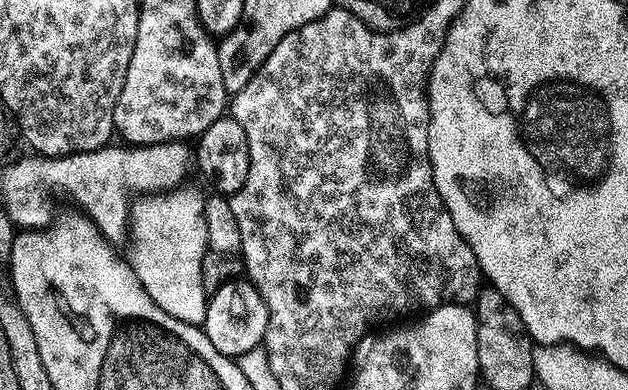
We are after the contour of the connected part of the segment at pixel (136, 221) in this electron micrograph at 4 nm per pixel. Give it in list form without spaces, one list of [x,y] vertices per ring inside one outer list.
[[[180,185],[163,193],[148,193],[131,204],[130,238],[127,240],[126,258],[134,269],[138,281],[142,281],[142,289],[150,293],[150,301],[158,305],[158,309],[166,309],[170,317],[178,317],[178,321],[203,324],[208,308],[209,296],[205,295],[202,283],[202,259],[209,252],[206,241],[206,217],[204,216],[205,192],[196,187]]]

